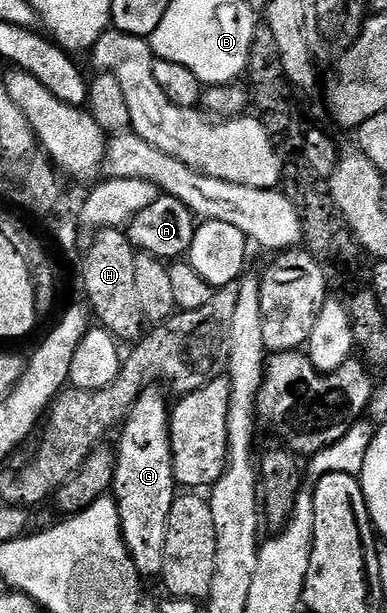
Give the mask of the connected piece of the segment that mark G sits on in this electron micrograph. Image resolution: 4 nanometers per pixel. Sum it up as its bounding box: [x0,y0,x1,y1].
[111,386,177,579]

